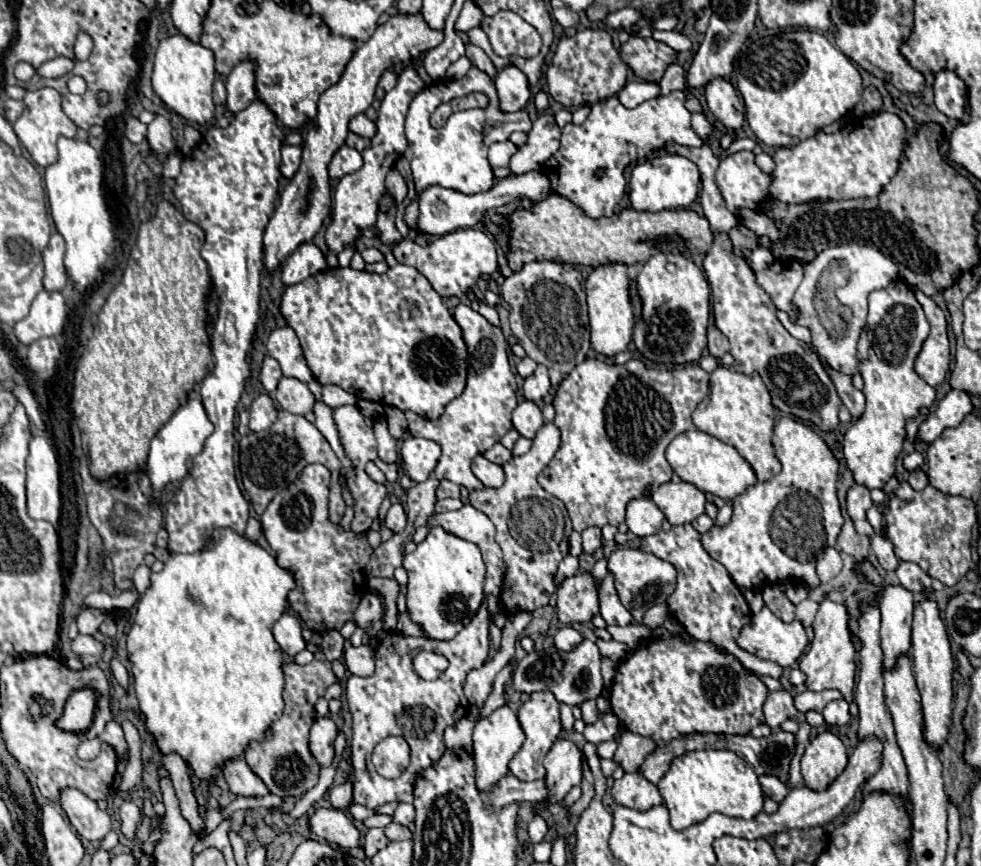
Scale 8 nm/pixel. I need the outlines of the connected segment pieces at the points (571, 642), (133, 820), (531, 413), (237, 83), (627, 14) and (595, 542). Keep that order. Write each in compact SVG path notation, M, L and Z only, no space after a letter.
M571 626L561 628L561 630L555 634L555 646L557 646L559 650L563 650L563 652L571 652L573 648L577 648L577 646L581 644L581 640L583 640L583 636L581 636L575 628L571 628Z
M123 802L121 804L121 832L127 838L135 836L135 828L141 820L141 810L133 802Z
M525 400L521 402L515 412L513 412L513 428L523 436L523 438L533 438L535 432L543 426L543 414L537 404Z
M241 60L227 76L227 110L229 112L235 114L243 110L251 100L257 98L255 70L257 66L253 60Z
M623 8L623 10L619 10L619 12L613 12L611 16L607 16L607 24L609 26L613 26L613 28L633 28L633 26L637 26L639 24L639 20L641 20L641 12L639 10L635 10L635 8Z
M597 526L587 528L583 532L583 550L587 554L593 554L599 546L601 546L601 528L597 528Z

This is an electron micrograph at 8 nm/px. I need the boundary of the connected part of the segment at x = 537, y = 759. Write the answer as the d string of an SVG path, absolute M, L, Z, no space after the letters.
M533 692L529 696L529 700L525 704L521 704L519 712L519 722L523 726L525 732L525 742L521 746L521 750L515 754L515 758L509 764L509 770L519 778L519 780L541 780L545 778L547 770L543 766L543 758L549 752L549 748L553 746L553 742L557 740L559 732L561 732L561 720L559 720L559 702L551 692Z

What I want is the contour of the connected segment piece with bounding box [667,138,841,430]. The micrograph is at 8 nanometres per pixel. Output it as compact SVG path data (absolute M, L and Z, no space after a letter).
M750 138L735 139L719 157L711 152L707 144L699 148L675 148L675 144L667 144L667 150L689 158L699 166L701 172L701 206L715 238L711 250L705 254L703 268L713 294L715 326L729 338L729 354L735 358L733 368L743 374L759 372L765 386L769 388L773 406L777 406L781 412L803 422L815 422L823 430L833 430L839 424L837 412L841 406L841 398L837 396L833 382L823 370L817 354L811 352L805 342L793 338L777 320L777 308L771 304L771 298L755 284L755 276L751 276L747 260L733 254L729 232L739 224L739 220L737 216L731 216L731 212L727 212L713 180L721 159L738 151L752 151L756 145L757 142Z

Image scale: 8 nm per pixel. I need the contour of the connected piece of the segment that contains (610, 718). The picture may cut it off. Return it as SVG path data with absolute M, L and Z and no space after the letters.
M605 714L595 724L587 724L583 730L583 736L589 742L615 740L617 734L619 734L619 720L615 720L615 714Z

